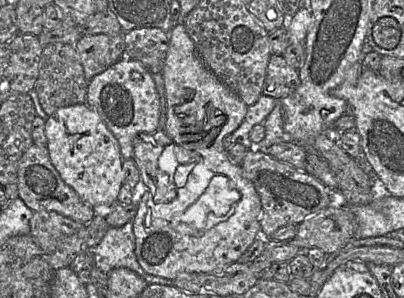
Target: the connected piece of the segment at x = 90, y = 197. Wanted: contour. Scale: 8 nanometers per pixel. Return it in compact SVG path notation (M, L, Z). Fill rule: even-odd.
M85 103L62 107L45 120L46 147L62 180L92 207L113 206L124 183L123 158L117 139L99 113Z

